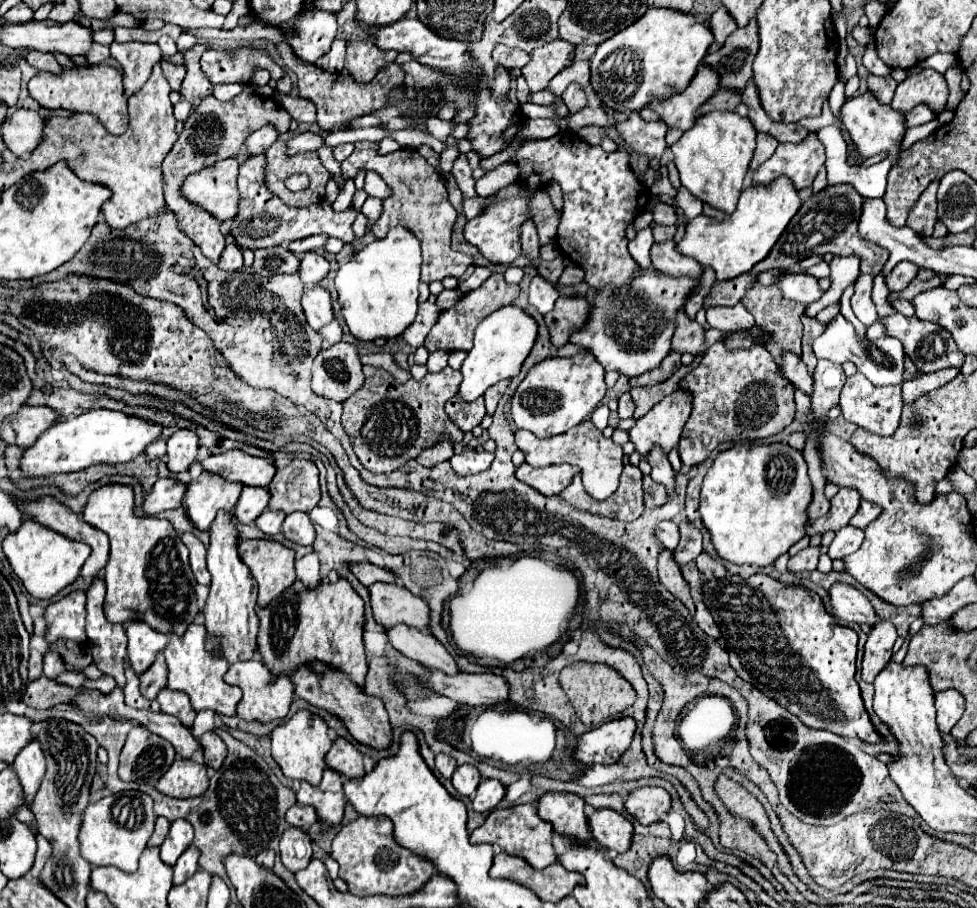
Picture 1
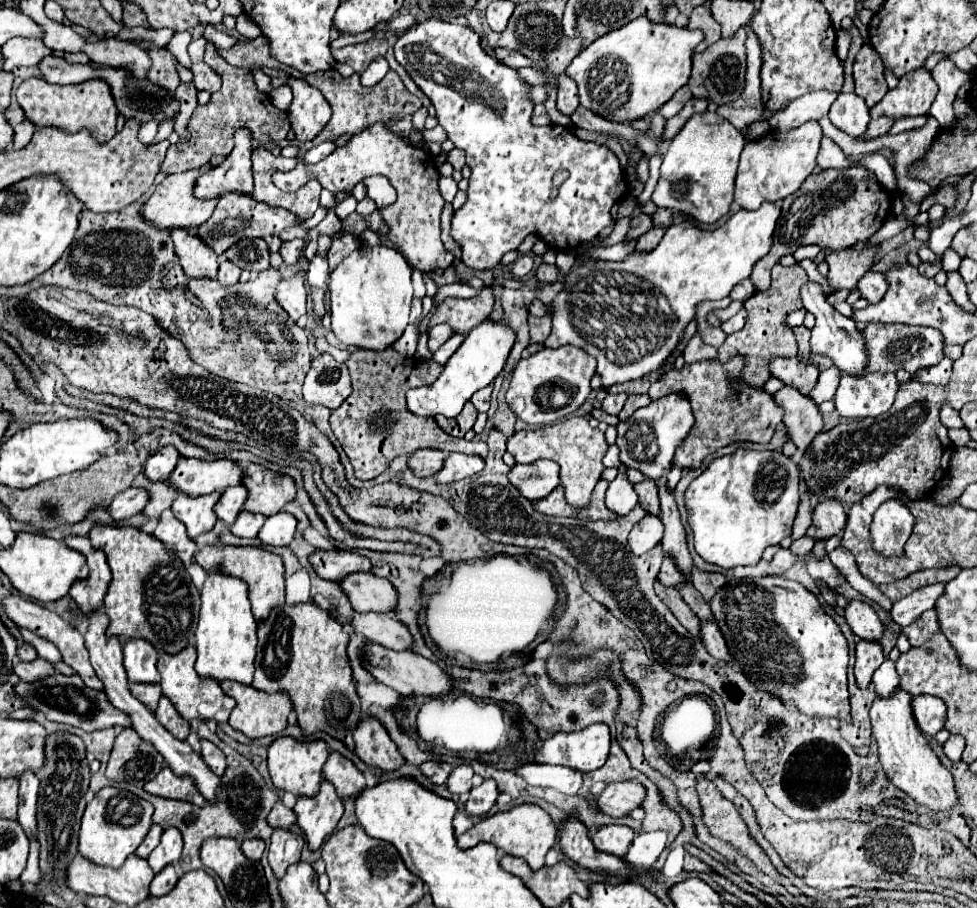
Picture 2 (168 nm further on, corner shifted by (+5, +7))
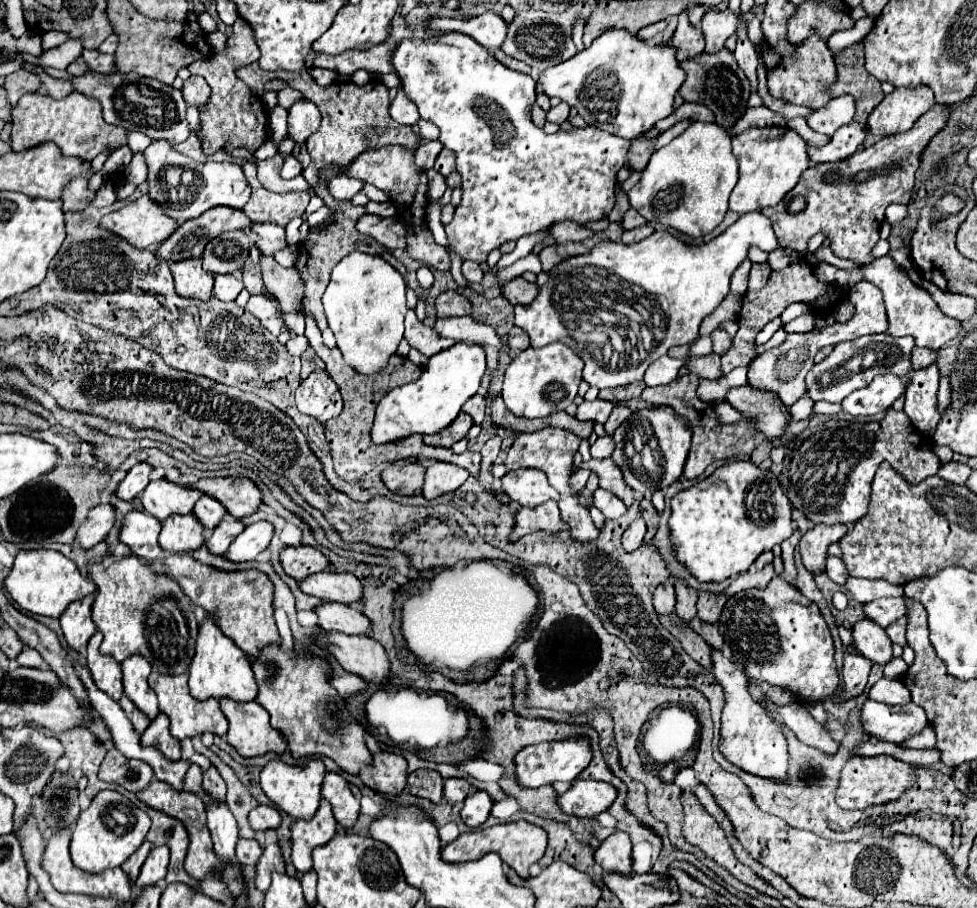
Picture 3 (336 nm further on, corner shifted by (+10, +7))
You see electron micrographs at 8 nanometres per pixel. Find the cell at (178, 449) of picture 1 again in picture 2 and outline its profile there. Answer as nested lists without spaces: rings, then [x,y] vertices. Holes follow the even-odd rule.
[[[162,447],[154,455],[150,455],[148,461],[144,463],[146,479],[150,479],[150,481],[166,479],[174,471],[174,465],[178,463],[178,459],[180,457],[178,457],[178,451],[174,447]]]

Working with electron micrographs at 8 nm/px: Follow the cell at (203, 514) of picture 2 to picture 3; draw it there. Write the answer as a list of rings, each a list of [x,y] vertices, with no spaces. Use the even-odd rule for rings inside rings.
[[[193,513],[167,517],[163,521],[159,543],[165,551],[193,551],[205,543],[203,529],[205,527],[193,517]]]

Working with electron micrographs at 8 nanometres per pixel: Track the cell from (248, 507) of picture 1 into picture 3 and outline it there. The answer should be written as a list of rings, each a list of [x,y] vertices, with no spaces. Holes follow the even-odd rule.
[[[203,495],[195,507],[193,507],[193,513],[197,515],[197,519],[209,527],[209,529],[215,529],[219,525],[219,521],[223,519],[225,515],[225,507],[215,499],[215,497],[209,497],[209,495]]]

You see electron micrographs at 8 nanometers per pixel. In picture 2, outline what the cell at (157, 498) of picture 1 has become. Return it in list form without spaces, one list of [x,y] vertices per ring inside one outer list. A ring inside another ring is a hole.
[[[128,487],[112,499],[112,503],[108,505],[108,513],[114,521],[124,521],[124,519],[140,513],[146,503],[148,503],[148,493],[144,489]]]

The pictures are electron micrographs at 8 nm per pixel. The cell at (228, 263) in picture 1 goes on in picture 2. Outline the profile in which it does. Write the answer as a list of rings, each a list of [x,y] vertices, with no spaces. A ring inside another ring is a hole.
[[[222,259],[220,269],[218,269],[218,281],[222,285],[236,285],[240,279],[240,273],[242,273],[242,269],[238,269],[234,263],[228,263]]]

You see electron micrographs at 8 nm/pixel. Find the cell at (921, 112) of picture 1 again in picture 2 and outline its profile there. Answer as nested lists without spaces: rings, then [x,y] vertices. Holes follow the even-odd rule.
[[[880,117],[880,119],[872,119],[870,123],[868,123],[868,129],[864,131],[864,139],[868,141],[868,139],[876,139],[876,137],[882,137],[882,135],[886,135],[888,131],[890,131],[890,127],[894,125],[894,121],[890,121],[890,117]]]

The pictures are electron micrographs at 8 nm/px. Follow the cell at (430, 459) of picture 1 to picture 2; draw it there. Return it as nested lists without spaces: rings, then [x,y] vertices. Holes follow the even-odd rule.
[[[420,449],[418,453],[412,453],[408,459],[408,467],[416,477],[432,477],[436,475],[444,465],[446,453],[436,449]]]

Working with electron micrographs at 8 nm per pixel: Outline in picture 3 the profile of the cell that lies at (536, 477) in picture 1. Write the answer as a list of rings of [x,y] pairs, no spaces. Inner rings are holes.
[[[517,469],[501,477],[503,493],[523,507],[537,507],[549,499],[559,499],[559,493],[547,483],[541,469]]]

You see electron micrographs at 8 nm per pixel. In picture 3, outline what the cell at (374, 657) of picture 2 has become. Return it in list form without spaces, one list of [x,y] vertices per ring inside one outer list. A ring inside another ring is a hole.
[[[327,633],[323,637],[319,637],[317,641],[319,645],[327,647],[335,659],[343,665],[345,671],[349,673],[355,673],[355,675],[361,675],[367,683],[375,683],[375,685],[385,685],[387,679],[391,677],[391,663],[389,663],[389,657],[387,657],[387,651],[383,649],[383,645],[367,635],[341,635],[341,633]]]

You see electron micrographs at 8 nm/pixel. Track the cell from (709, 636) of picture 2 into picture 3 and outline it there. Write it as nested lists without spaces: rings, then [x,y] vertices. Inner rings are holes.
[[[713,649],[713,675],[725,689],[725,709],[721,717],[721,753],[741,767],[747,773],[769,777],[769,779],[785,779],[787,775],[787,743],[779,729],[779,725],[765,713],[763,705],[757,703],[747,691],[747,677],[737,665],[725,655],[723,649]]]

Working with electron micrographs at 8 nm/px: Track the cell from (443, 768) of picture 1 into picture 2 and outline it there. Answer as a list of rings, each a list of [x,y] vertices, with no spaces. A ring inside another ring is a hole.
[[[426,761],[420,765],[420,771],[434,783],[434,785],[444,785],[452,767],[448,763],[436,763],[436,761]]]

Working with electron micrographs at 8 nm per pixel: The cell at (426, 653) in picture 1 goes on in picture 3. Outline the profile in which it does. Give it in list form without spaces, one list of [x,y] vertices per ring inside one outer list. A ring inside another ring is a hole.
[[[323,603],[315,609],[319,615],[319,627],[325,631],[337,631],[345,635],[367,635],[371,631],[371,621],[361,609],[343,603]]]

